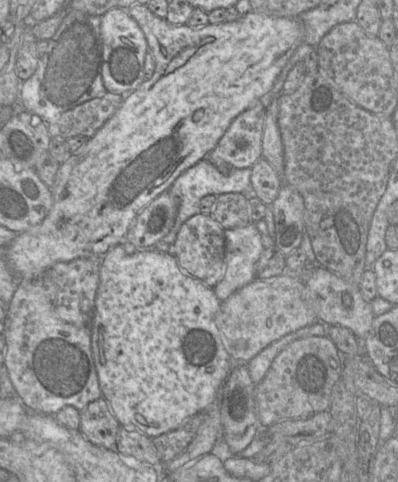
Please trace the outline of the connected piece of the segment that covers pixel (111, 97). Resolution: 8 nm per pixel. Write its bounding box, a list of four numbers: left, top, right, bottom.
[47,91,124,138]

